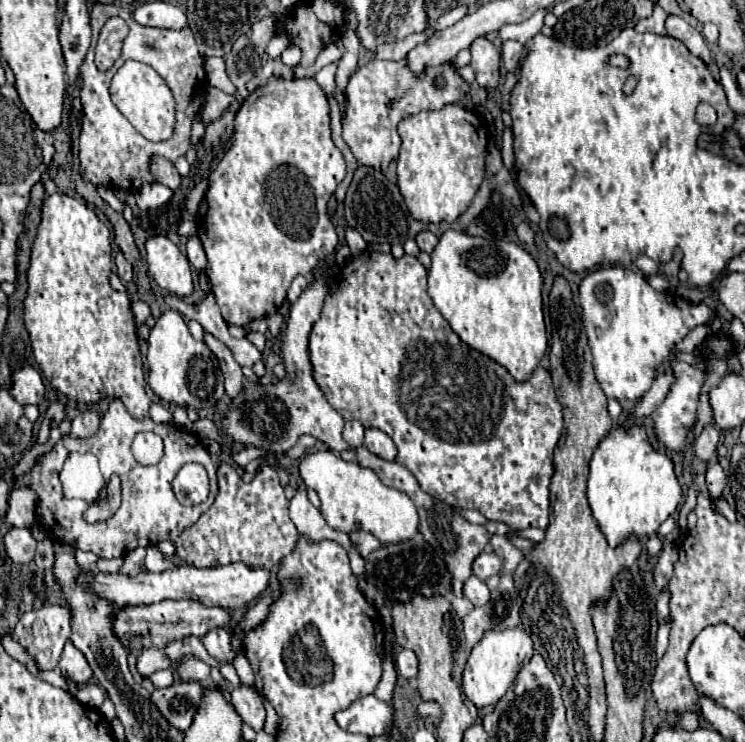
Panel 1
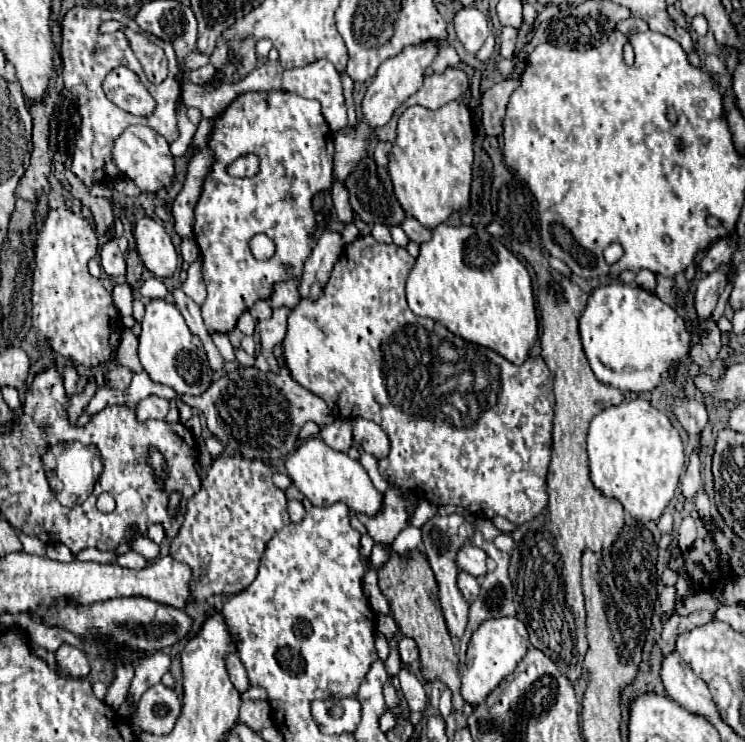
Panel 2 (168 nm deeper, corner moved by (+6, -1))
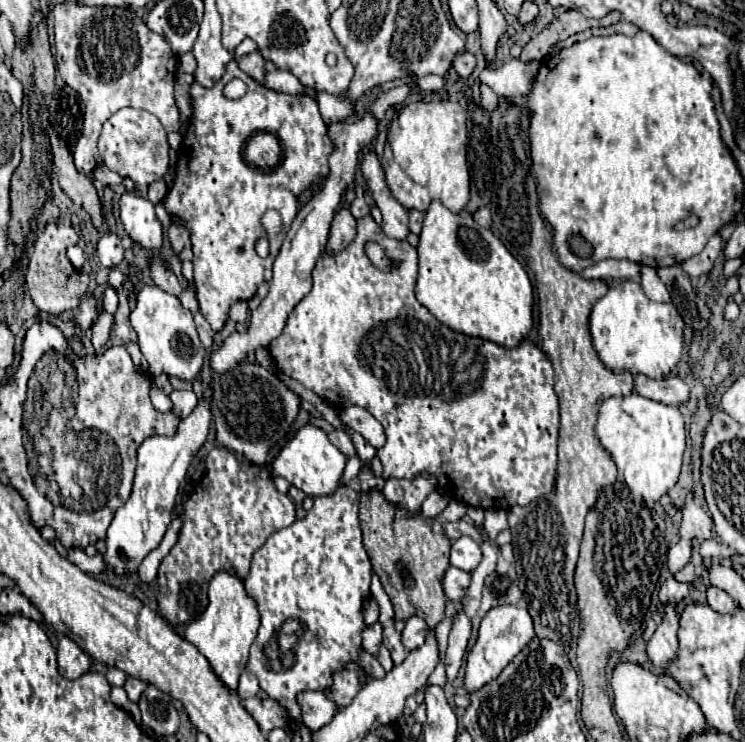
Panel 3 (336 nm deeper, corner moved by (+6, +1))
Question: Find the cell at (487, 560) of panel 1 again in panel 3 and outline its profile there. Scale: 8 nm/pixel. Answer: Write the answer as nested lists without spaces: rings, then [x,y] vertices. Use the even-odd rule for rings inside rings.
[[[461,536],[451,544],[451,566],[461,568],[465,572],[473,572],[479,562],[481,562],[481,548],[473,538]]]

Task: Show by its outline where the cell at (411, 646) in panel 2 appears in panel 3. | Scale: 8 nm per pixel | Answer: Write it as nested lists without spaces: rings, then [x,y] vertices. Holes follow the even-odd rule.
[[[411,616],[405,622],[405,630],[401,632],[401,642],[403,642],[405,650],[409,652],[413,648],[419,648],[425,642],[425,632],[427,632],[425,620],[419,616]]]

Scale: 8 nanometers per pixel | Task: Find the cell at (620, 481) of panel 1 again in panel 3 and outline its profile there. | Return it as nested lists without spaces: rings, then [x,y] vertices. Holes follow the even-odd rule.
[[[637,392],[629,396],[611,396],[599,408],[597,436],[603,448],[613,456],[631,492],[643,496],[651,508],[669,488],[675,486],[685,452],[685,424],[677,406],[667,406]]]

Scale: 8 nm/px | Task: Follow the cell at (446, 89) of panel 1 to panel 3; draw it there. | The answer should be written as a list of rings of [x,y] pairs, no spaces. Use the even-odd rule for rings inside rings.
[[[465,50],[465,52],[457,54],[457,56],[455,56],[455,60],[457,60],[455,70],[459,72],[459,76],[461,76],[461,78],[469,78],[469,76],[471,76],[471,72],[473,72],[473,68],[475,68],[475,54]]]

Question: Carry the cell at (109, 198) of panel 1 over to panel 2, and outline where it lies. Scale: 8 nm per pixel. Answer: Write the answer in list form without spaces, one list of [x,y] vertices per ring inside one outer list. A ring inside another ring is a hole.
[[[116,219],[110,239],[101,248],[101,266],[111,278],[125,276],[125,256],[121,254],[118,247],[118,239],[123,233],[123,224],[119,219]]]

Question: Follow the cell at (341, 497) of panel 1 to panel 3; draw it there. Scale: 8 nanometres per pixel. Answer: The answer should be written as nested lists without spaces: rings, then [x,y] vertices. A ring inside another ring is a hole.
[[[305,424],[279,450],[279,454],[269,464],[269,468],[271,468],[273,476],[283,476],[289,484],[295,484],[307,496],[325,496],[325,494],[337,490],[345,462],[347,462],[347,458],[329,442],[327,434],[321,428],[317,428],[313,424]]]

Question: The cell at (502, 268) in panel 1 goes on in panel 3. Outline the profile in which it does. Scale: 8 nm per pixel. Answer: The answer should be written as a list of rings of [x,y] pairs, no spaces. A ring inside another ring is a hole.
[[[433,200],[429,210],[425,212],[425,220],[423,220],[423,230],[421,230],[421,240],[419,240],[419,276],[417,276],[417,286],[415,286],[415,294],[417,294],[417,300],[445,326],[449,326],[451,330],[455,332],[461,332],[461,334],[467,334],[467,336],[475,336],[475,338],[483,338],[483,340],[491,340],[495,344],[501,344],[505,348],[515,348],[527,334],[529,330],[533,328],[533,312],[531,312],[531,306],[533,306],[533,288],[531,288],[531,282],[529,282],[529,276],[527,272],[523,270],[523,266],[509,254],[509,250],[503,246],[503,242],[499,238],[495,238],[491,234],[489,228],[479,228],[479,224],[469,216],[469,214],[453,214],[449,212],[441,202]]]

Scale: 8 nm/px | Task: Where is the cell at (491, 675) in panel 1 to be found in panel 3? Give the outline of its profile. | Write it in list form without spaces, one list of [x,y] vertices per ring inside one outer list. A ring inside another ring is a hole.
[[[511,604],[491,608],[481,620],[475,646],[467,654],[465,688],[469,692],[475,692],[477,688],[489,684],[489,680],[495,680],[501,674],[501,668],[505,668],[505,664],[509,664],[509,660],[513,660],[513,656],[517,656],[517,652],[521,652],[521,648],[525,648],[525,644],[529,644],[533,636],[535,636],[533,618],[525,608],[511,606]]]

